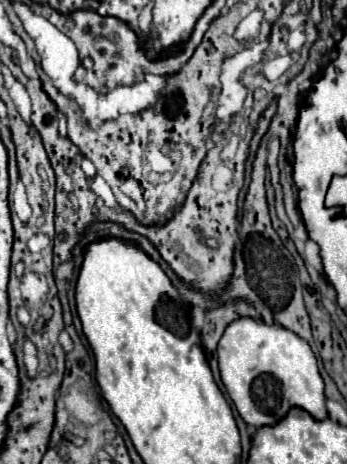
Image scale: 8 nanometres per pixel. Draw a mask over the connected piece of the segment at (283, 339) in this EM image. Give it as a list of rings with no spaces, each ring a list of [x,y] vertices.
[[[248,316],[230,322],[218,344],[218,364],[222,382],[246,424],[272,426],[294,406],[304,408],[316,420],[328,416],[314,352],[304,338],[282,324],[264,324]]]

